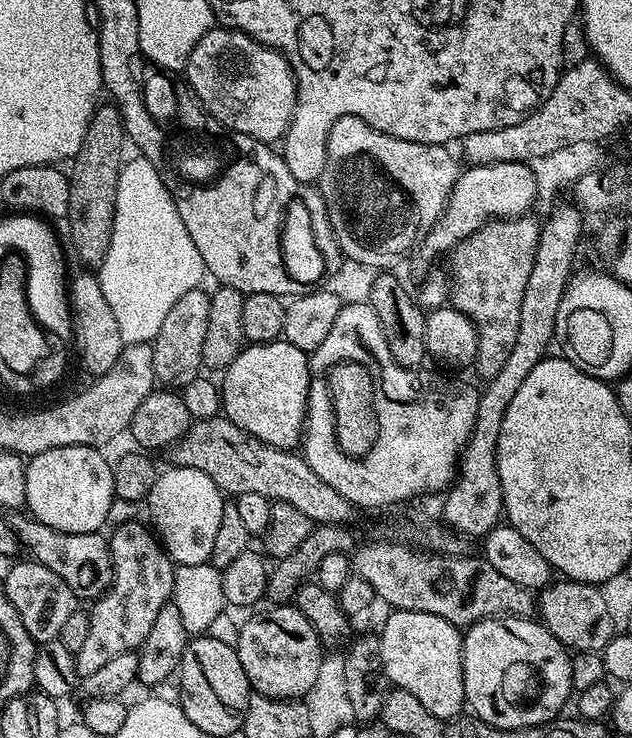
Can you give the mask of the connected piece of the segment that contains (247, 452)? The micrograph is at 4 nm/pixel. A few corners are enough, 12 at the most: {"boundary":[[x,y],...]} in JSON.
{"boundary":[[223,414],[193,422],[169,465],[221,493],[290,502],[313,525],[347,525],[354,505],[303,455]]}

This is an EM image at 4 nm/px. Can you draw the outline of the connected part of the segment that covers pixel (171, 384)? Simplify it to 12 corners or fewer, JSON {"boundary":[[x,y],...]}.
{"boundary":[[203,287],[182,294],[151,341],[157,381],[184,389],[202,372],[210,322]]}

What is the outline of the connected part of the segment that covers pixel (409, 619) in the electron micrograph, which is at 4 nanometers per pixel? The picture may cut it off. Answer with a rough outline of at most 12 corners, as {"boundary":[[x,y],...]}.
{"boundary":[[389,611],[384,676],[434,718],[465,711],[461,629]]}

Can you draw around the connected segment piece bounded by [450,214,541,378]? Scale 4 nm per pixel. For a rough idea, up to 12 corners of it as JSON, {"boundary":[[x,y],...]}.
{"boundary":[[539,219],[520,240],[466,237],[450,253],[450,304],[477,330],[475,370],[506,366]]}

